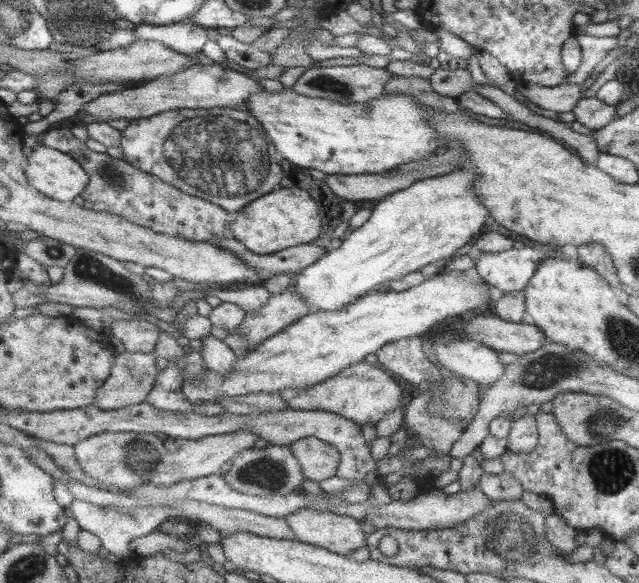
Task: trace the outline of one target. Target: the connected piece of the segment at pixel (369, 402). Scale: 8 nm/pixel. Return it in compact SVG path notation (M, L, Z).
M362 362L347 366L341 375L332 377L313 387L288 387L281 391L292 409L305 411L328 411L343 415L353 425L377 424L385 411L397 409L401 403L401 387L383 367L378 364Z

